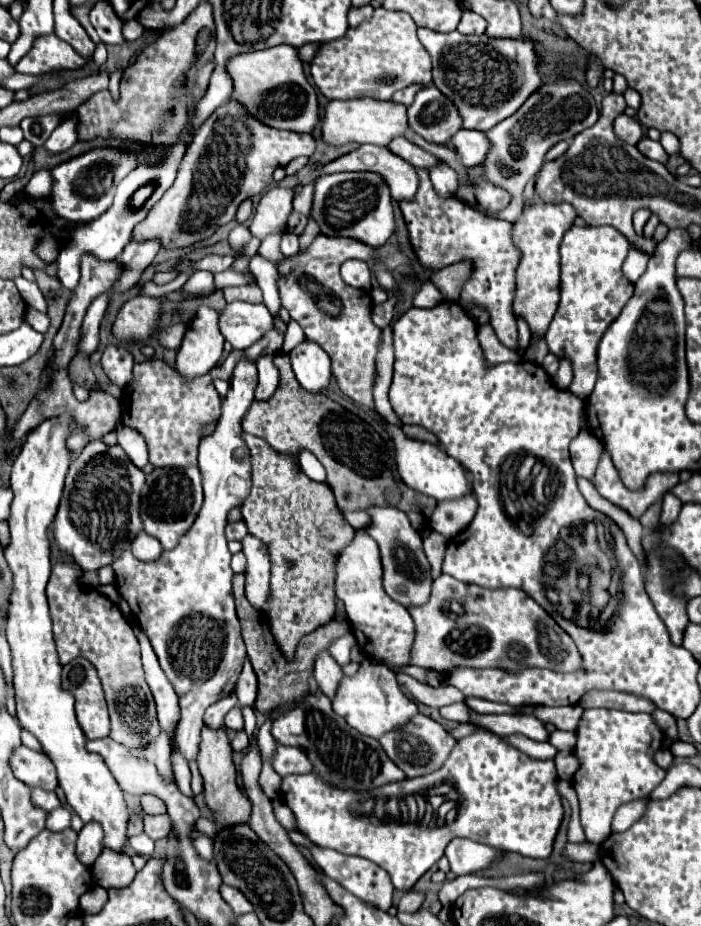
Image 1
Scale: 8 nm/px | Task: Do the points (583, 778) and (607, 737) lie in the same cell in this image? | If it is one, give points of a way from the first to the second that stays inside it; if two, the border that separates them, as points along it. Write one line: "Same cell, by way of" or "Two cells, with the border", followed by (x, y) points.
Same cell, by way of (598, 761)

